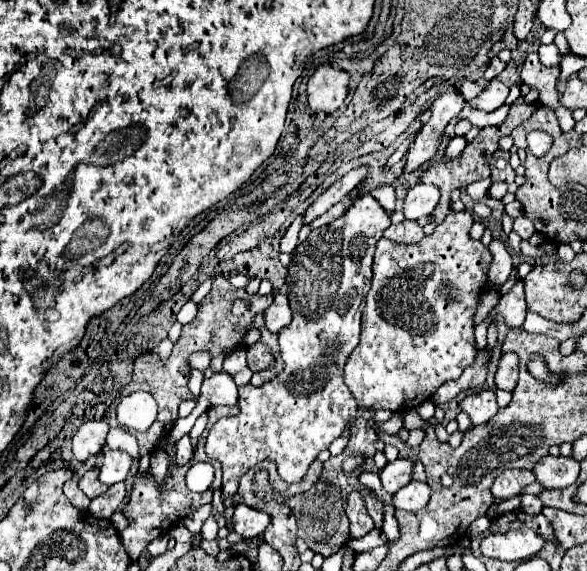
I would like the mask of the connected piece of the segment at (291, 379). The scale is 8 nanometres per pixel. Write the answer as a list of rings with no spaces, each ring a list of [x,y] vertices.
[[[362,194],[354,204],[334,222],[312,230],[308,240],[296,246],[288,266],[288,300],[292,308],[292,322],[280,330],[280,354],[284,370],[262,386],[240,388],[240,414],[232,418],[220,418],[208,432],[206,454],[222,464],[222,500],[232,498],[238,490],[240,478],[258,462],[272,460],[278,466],[280,478],[286,482],[298,482],[308,466],[316,460],[318,452],[328,450],[348,422],[354,422],[358,406],[354,396],[344,384],[344,364],[350,352],[358,346],[360,338],[360,316],[364,310],[366,294],[372,286],[372,258],[374,246],[382,238],[382,232],[390,226],[390,214],[370,196]]]

